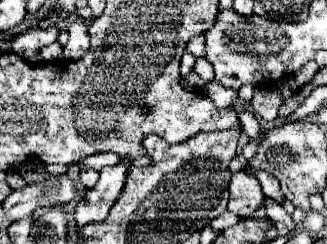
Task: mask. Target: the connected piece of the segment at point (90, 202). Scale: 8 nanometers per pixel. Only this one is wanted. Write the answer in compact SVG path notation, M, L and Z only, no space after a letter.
M119 163L115 167L101 169L97 187L89 189L85 199L81 199L77 203L77 209L75 209L77 227L89 225L89 223L99 223L99 221L107 219L109 209L113 207L113 203L117 201L121 189L125 185L127 169L129 169L129 163Z

